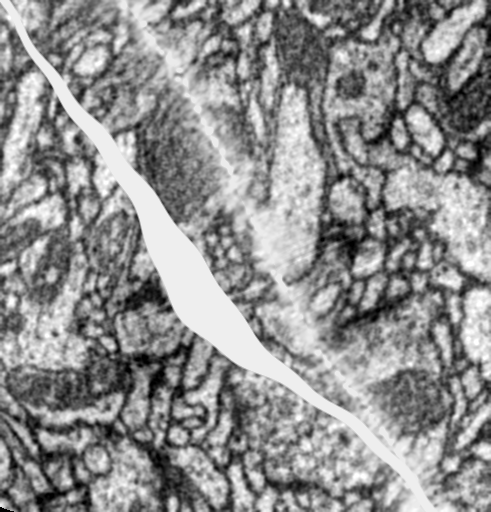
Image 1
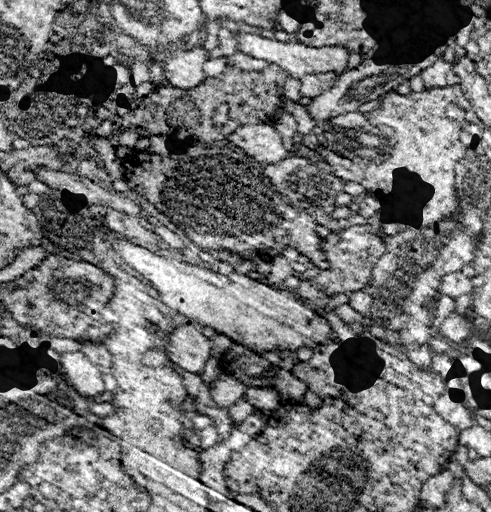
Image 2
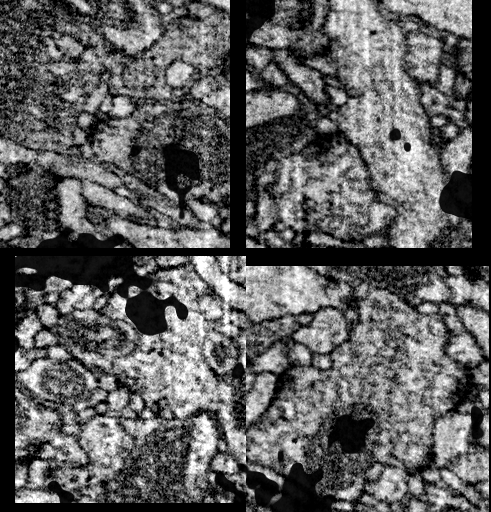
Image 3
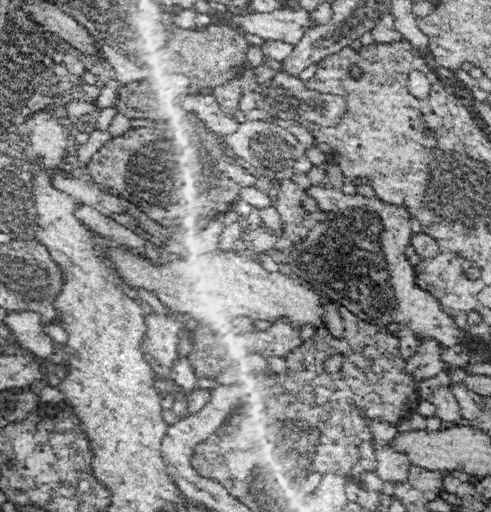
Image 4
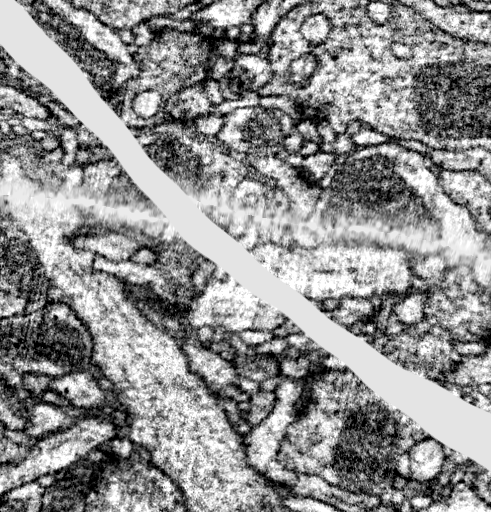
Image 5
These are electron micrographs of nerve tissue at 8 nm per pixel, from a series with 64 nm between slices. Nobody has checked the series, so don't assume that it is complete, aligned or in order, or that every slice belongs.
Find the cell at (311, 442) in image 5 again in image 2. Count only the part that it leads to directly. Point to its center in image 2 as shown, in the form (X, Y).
(371, 449)

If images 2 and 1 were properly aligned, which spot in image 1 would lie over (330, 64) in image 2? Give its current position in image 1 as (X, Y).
(4, 199)

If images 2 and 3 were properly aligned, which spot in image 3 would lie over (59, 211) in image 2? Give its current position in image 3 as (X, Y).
(28, 187)

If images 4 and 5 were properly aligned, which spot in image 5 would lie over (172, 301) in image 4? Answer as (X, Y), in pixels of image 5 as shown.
(201, 322)

